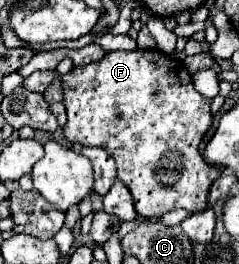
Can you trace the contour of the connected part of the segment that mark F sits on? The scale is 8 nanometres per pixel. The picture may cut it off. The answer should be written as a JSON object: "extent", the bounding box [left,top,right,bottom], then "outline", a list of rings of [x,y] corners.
{"extent":[61,50,219,218],"outline":[[[133,50],[133,52],[109,52],[105,54],[99,62],[93,62],[93,64],[87,64],[87,66],[75,66],[67,76],[61,76],[63,80],[63,92],[65,92],[65,108],[67,108],[67,124],[63,128],[65,132],[65,138],[69,142],[79,142],[81,146],[97,146],[97,148],[103,148],[107,150],[115,162],[117,162],[117,176],[121,182],[125,182],[133,194],[133,200],[135,200],[135,210],[139,216],[143,218],[155,218],[155,216],[161,216],[169,210],[175,210],[175,208],[185,208],[187,212],[201,212],[207,208],[207,194],[209,194],[209,184],[219,176],[219,168],[207,164],[203,160],[203,156],[199,154],[199,144],[201,144],[201,138],[205,136],[205,132],[211,128],[211,100],[201,96],[195,88],[193,88],[193,80],[191,80],[191,74],[187,72],[185,64],[173,56],[167,56],[165,52],[159,52],[159,50]]]}

